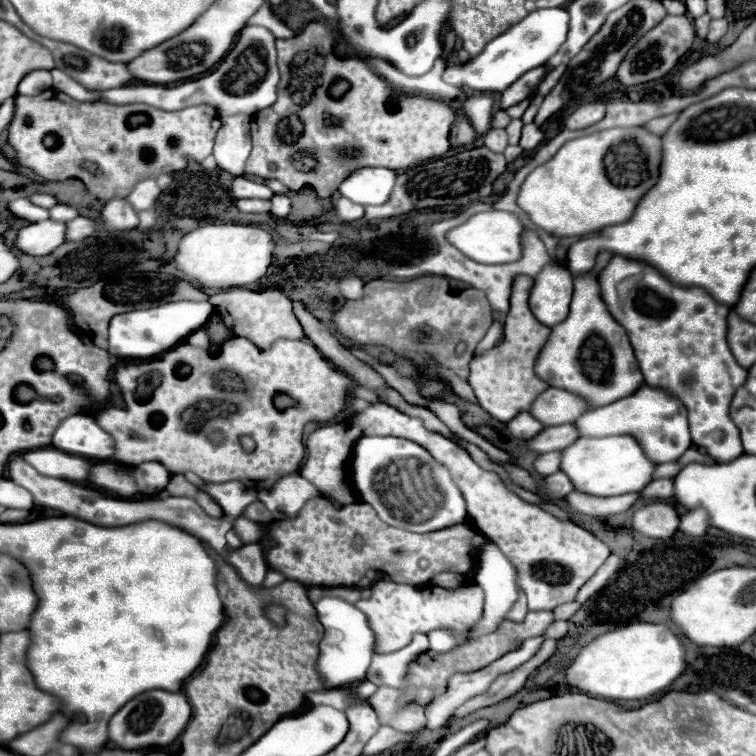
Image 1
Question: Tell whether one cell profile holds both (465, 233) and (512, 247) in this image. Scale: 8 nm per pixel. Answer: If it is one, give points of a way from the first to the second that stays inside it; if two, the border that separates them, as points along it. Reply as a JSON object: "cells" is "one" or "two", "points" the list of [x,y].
{"cells":"one","points":[[488,240]]}

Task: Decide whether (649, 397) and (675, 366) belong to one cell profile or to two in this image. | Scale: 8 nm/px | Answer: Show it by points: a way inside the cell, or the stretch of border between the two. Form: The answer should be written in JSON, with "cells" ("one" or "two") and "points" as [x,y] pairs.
{"cells":"two","points":[[645,383],[667,390],[676,398],[679,398],[682,404],[686,406],[692,444]]}

